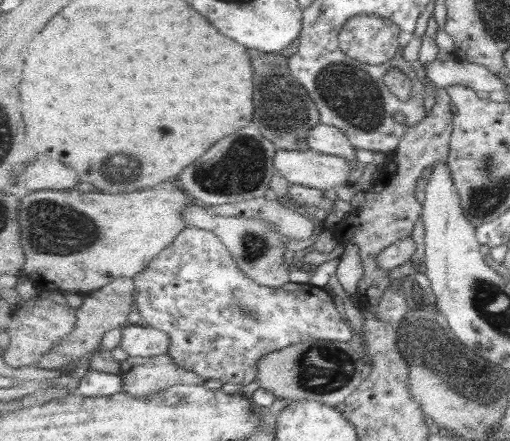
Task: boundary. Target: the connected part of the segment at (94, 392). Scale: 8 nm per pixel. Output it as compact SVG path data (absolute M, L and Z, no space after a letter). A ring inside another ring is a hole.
M89 370L79 381L77 392L85 397L115 396L125 392L124 378L121 374Z

